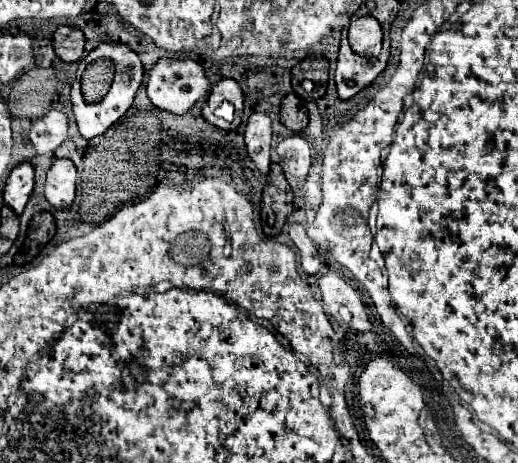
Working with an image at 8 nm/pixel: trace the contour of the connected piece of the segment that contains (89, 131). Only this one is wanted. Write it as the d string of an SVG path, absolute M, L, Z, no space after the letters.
M99 43L97 49L87 53L87 57L81 61L81 65L91 63L95 59L111 59L111 61L115 61L115 79L113 79L111 91L99 103L89 103L91 107L87 107L87 103L83 99L83 93L81 93L81 73L83 73L83 69L81 67L77 69L77 79L71 85L71 105L73 105L73 113L75 113L75 119L77 119L79 131L81 131L81 135L85 139L93 139L93 137L105 133L115 121L119 121L125 115L125 111L133 105L135 93L143 83L143 63L141 63L139 55L125 43Z

